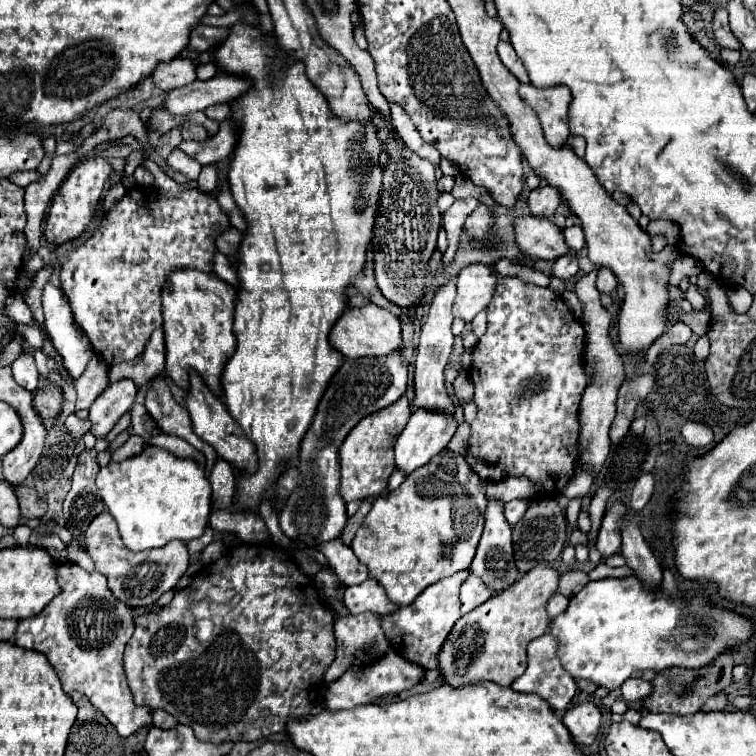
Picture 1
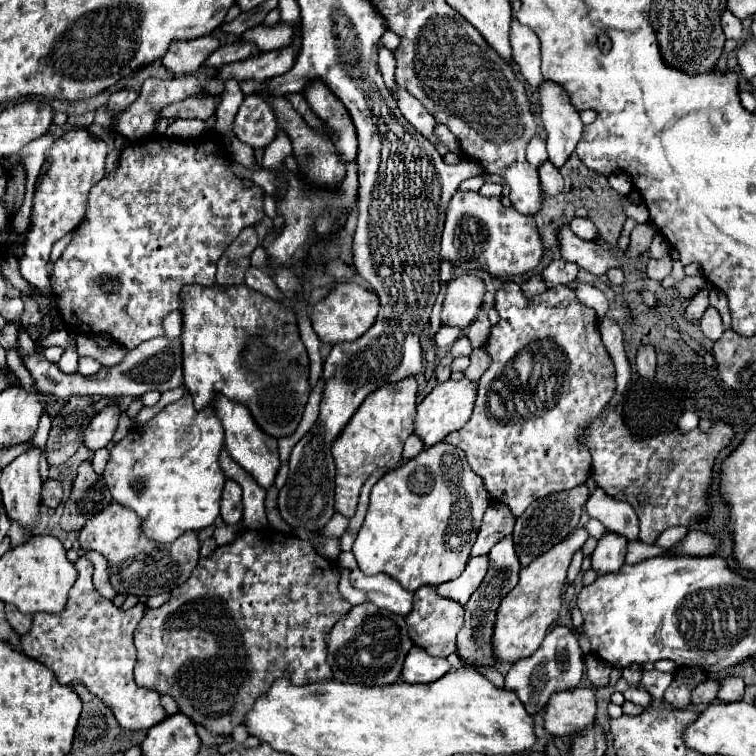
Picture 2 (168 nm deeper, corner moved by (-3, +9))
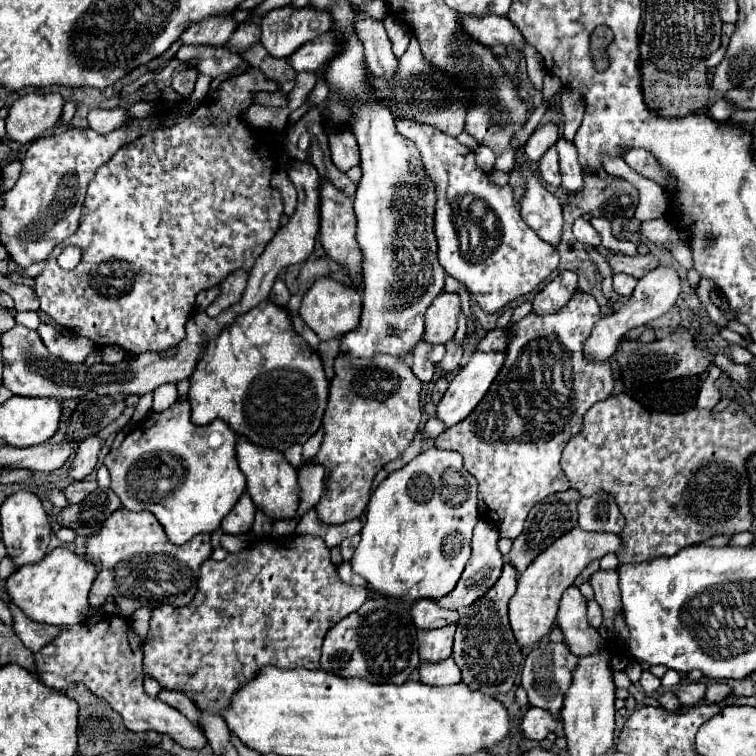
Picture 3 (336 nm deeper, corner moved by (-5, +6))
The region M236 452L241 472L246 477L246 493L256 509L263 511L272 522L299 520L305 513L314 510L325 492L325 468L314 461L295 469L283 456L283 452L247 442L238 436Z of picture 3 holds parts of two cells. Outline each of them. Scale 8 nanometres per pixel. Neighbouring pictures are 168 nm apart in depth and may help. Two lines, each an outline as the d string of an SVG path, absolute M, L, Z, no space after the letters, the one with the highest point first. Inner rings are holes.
M238 436L236 452L241 472L246 477L246 493L250 495L256 509L263 511L272 522L299 520L300 486L298 486L298 468L292 467L283 452L268 449L247 442Z
M314 461L298 467L298 486L300 486L299 517L314 510L325 492L325 468L316 465Z

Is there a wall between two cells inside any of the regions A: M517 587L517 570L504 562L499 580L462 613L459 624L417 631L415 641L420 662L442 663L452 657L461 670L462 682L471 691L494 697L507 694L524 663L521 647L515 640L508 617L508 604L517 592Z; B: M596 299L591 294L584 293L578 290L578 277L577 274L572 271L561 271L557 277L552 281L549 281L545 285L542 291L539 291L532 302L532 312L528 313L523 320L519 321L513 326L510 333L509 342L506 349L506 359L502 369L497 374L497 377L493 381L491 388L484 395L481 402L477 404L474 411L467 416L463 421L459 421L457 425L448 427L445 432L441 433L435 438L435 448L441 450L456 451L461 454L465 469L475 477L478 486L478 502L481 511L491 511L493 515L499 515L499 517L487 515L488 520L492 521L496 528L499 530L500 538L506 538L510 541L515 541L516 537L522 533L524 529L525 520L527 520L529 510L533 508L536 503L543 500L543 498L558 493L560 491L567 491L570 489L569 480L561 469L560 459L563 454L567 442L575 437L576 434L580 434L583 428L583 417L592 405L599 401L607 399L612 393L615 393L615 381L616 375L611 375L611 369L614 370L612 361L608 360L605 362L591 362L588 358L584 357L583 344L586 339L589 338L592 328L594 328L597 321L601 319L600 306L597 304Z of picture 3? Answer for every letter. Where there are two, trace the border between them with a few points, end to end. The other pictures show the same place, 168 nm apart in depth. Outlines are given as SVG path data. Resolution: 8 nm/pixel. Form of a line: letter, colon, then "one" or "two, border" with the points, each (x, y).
A: two, border (456, 626), (451, 648), (452, 656)
B: two, border (578, 290), (555, 312), (549, 314), (531, 312)

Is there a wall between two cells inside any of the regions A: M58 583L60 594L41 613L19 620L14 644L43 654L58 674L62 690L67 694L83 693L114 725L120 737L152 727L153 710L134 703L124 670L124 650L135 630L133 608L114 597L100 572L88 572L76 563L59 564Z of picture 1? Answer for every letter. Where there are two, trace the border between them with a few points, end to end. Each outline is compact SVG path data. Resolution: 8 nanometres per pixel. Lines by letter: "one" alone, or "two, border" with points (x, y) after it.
A: one

